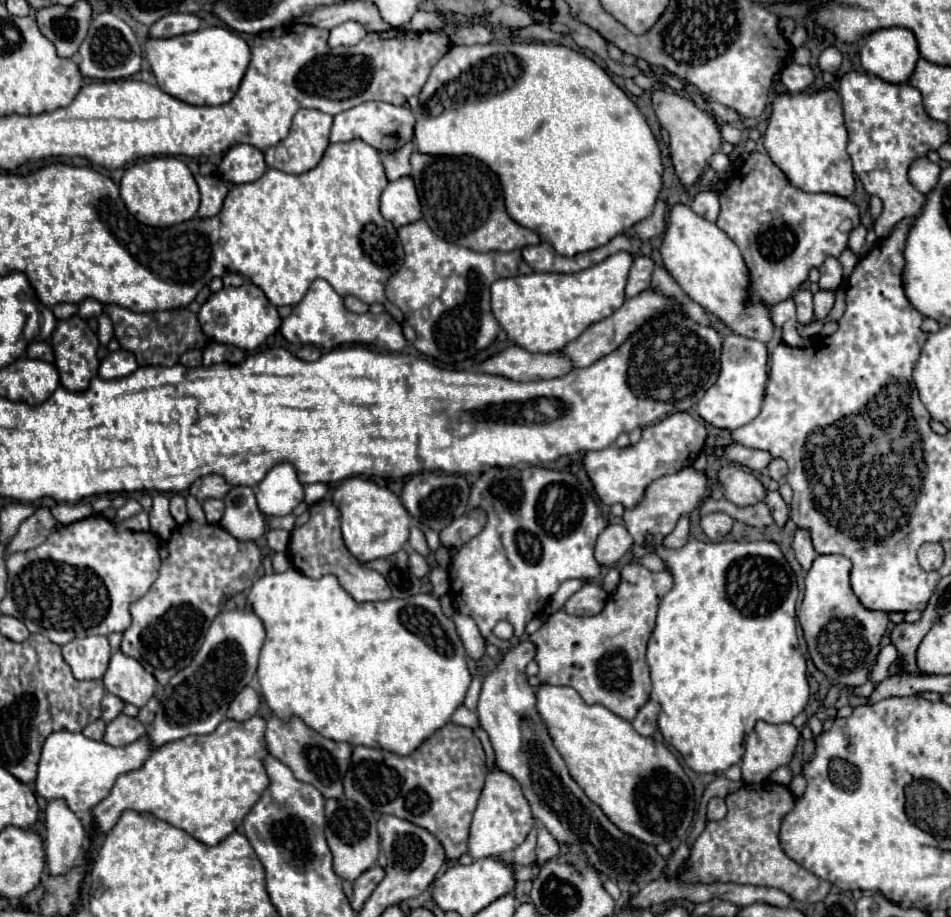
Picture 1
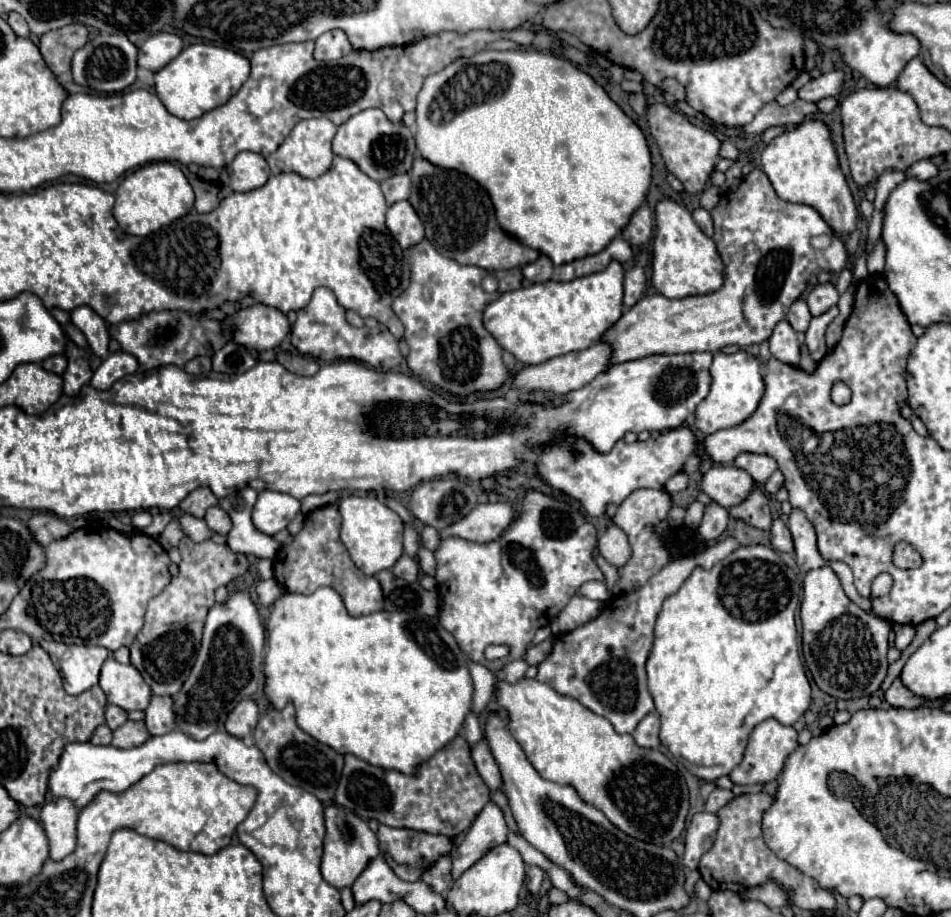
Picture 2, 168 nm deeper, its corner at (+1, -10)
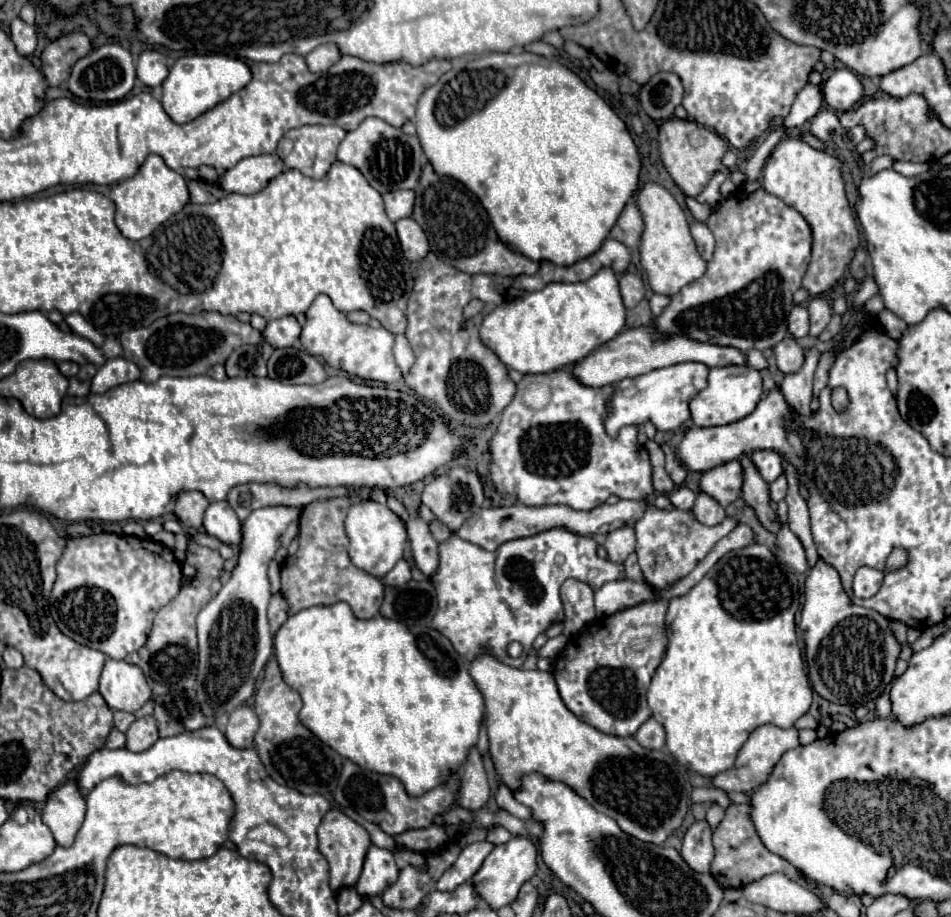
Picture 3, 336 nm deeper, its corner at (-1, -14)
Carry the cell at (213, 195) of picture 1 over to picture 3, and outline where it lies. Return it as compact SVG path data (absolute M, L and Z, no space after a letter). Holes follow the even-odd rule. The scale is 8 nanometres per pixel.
M189 180L187 188L189 188L189 194L191 194L191 202L195 202L195 204L215 202L215 200L225 196L225 192L217 184L211 184L211 182L205 182L205 180Z

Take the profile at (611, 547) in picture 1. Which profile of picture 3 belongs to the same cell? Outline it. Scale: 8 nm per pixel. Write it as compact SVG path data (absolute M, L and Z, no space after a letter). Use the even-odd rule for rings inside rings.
M623 526L609 532L605 540L605 550L611 562L617 562L617 564L625 562L625 558L635 550L635 530L629 526Z

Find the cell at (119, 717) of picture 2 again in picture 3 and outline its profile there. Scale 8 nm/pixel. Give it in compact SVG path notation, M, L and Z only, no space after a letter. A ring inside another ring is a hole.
M115 712L115 728L119 728L121 732L127 732L127 728L131 726L133 720L135 720L135 716L129 712Z

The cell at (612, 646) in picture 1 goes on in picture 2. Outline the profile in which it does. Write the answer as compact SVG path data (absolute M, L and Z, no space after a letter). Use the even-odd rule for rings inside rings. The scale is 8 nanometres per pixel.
M727 536L723 542L707 548L707 552L697 558L685 556L669 562L661 572L651 576L635 592L615 596L607 602L601 616L553 640L549 656L539 664L537 680L549 684L559 694L575 698L591 712L607 718L619 734L631 734L635 726L655 710L653 698L647 690L645 660L653 644L653 626L663 600L681 588L681 584L685 582L689 572L697 568L697 564L711 568L713 564L717 564L717 560L723 560L735 548L739 548L737 540L733 536Z

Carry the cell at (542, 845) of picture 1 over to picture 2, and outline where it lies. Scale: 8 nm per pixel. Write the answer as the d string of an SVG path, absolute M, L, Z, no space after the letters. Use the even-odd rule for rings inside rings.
M529 866L527 870L527 878L525 878L525 886L531 894L537 894L541 884L543 884L543 878L545 878L545 870L539 868L539 866Z

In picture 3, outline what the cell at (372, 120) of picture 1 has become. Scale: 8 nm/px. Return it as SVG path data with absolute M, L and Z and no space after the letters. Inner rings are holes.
M367 118L355 130L347 132L337 152L339 162L355 166L367 178L367 182L381 194L401 188L413 190L419 184L421 158L423 150L417 136L407 136L401 128L395 128L379 118Z

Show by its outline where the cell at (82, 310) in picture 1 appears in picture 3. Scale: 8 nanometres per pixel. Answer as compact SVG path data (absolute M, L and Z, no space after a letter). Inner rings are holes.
M69 314L69 316L65 316L65 322L69 324L69 328L71 328L75 334L79 334L79 336L91 340L95 346L101 346L101 344L103 344L103 336L101 336L99 332L95 332L95 328L91 328L91 324L89 324L87 320L83 320L83 316L79 316L79 314Z

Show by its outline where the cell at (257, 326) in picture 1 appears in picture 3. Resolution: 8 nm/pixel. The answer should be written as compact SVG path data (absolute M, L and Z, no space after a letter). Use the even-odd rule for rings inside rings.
M285 316L271 320L263 332L265 342L269 342L273 348L287 348L291 346L301 334L301 326L295 316Z

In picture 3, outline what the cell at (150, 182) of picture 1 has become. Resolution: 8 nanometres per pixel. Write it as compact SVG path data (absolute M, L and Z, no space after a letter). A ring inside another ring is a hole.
M149 154L145 162L139 166L135 176L117 182L111 188L111 200L117 206L115 212L117 228L129 240L141 240L147 238L159 224L177 214L179 208L183 208L189 202L189 192L187 192L187 182L179 172L171 170L157 154Z

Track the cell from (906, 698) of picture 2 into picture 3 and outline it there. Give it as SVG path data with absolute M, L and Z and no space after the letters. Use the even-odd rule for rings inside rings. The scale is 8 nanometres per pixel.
M883 694L877 698L877 704L875 704L875 714L879 718L889 718L891 714L891 702L889 702L889 694Z

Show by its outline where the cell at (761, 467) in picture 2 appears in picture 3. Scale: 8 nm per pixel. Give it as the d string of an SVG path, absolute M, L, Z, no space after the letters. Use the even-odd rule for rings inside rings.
M757 450L751 454L751 460L755 460L755 466L767 482L773 482L783 474L783 458L773 450Z

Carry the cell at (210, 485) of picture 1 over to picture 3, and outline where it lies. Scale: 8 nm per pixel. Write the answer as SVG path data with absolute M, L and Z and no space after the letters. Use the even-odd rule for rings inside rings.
M181 492L175 504L175 516L185 528L199 528L203 524L203 512L207 510L209 500L201 492Z

